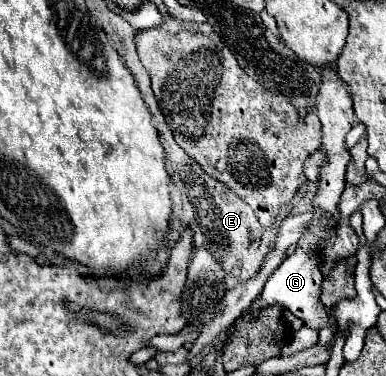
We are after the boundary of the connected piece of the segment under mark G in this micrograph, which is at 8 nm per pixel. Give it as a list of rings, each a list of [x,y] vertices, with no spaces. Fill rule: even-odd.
[[[329,220],[325,224],[315,226],[313,230],[305,232],[301,236],[301,240],[297,242],[297,250],[293,256],[285,258],[281,262],[281,266],[273,272],[273,276],[269,276],[269,280],[265,282],[265,288],[261,292],[261,296],[257,296],[257,300],[253,300],[251,308],[247,310],[249,316],[257,316],[257,312],[261,312],[261,308],[269,308],[269,306],[279,306],[281,310],[289,310],[293,312],[297,318],[303,320],[305,326],[313,328],[313,330],[321,330],[323,326],[329,326],[331,322],[331,308],[327,308],[321,302],[321,274],[319,274],[319,264],[321,264],[321,256],[319,256],[319,246],[321,242],[327,238],[327,230],[331,226],[335,226],[335,220]]]

